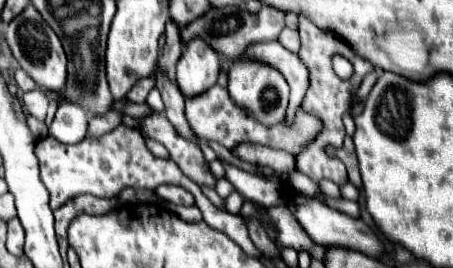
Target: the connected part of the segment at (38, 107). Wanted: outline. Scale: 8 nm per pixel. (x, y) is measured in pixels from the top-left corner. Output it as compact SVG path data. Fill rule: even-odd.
M33 89L33 91L29 91L29 93L23 95L23 105L25 105L25 109L27 109L33 117L37 117L39 121L45 119L47 103L49 103L49 99L47 99L47 95L45 95L41 89Z

